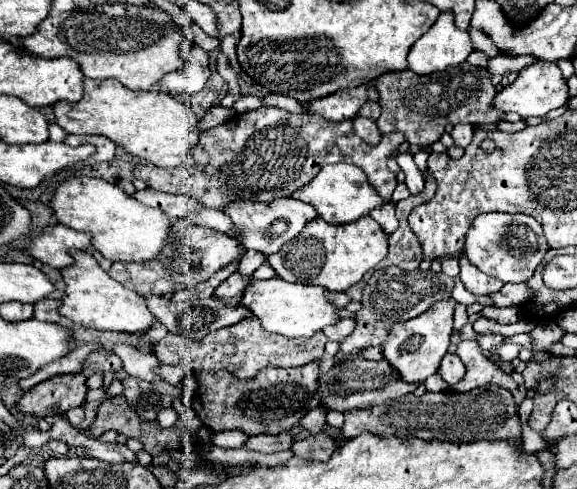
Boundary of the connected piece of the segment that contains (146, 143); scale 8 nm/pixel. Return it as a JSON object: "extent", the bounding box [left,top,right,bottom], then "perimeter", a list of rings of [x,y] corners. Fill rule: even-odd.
{"extent":[53,79,199,167],"perimeter":[[[85,79],[85,93],[79,103],[53,105],[55,121],[67,133],[105,135],[127,153],[141,157],[157,167],[179,167],[199,145],[199,117],[181,101],[165,93],[131,91],[113,79]]]}

